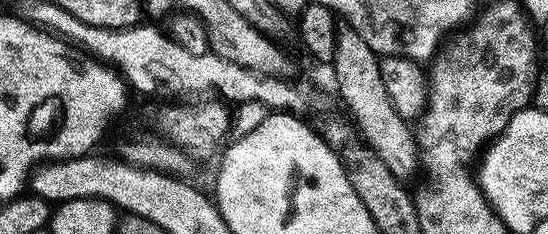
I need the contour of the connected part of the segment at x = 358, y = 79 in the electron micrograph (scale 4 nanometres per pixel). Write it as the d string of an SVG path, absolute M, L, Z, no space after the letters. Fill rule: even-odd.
M347 23L341 24L338 27L338 49L337 52L334 53L334 61L330 64L330 71L333 71L334 74L336 74L336 87L338 90L340 90L340 99L342 102L345 103L346 106L348 106L348 111L350 114L353 115L354 118L356 118L355 126L358 128L360 126L360 131L362 134L364 134L363 142L367 144L367 146L372 150L372 152L375 153L379 159L382 161L386 161L386 169L390 169L390 173L394 173L394 177L398 177L398 181L400 183L403 183L405 185L411 184L411 179L415 177L416 171L417 175L418 172L421 170L422 164L420 161L420 158L418 156L418 148L416 146L416 137L413 131L413 128L410 126L410 123L406 120L404 120L402 117L399 116L398 110L394 107L394 102L391 101L390 95L386 91L386 84L384 81L382 81L382 69L380 68L380 64L382 62L381 56L372 51L372 49L367 45L366 42L364 42L364 39L358 35L357 31L355 31L351 26L349 26Z

